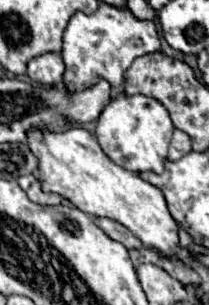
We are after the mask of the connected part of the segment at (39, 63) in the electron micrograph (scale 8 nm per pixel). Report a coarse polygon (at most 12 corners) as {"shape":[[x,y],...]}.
{"shape":[[44,54],[28,64],[30,80],[46,86],[62,82],[64,60]]}

